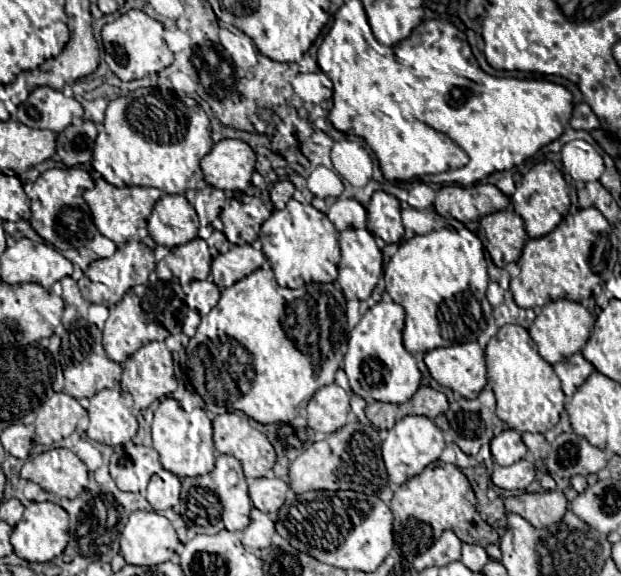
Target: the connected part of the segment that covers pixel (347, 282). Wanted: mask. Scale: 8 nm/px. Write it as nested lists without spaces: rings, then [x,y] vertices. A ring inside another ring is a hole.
[[[345,229],[339,233],[341,261],[339,285],[347,299],[367,299],[383,273],[381,251],[367,229]]]

